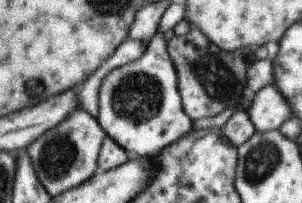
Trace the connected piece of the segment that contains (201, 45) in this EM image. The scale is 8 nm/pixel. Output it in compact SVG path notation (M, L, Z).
M190 28L185 36L175 35L167 42L167 52L177 72L183 110L192 121L215 116L225 108L237 108L247 85L248 68L256 59L254 49L225 52L209 42L199 28Z

